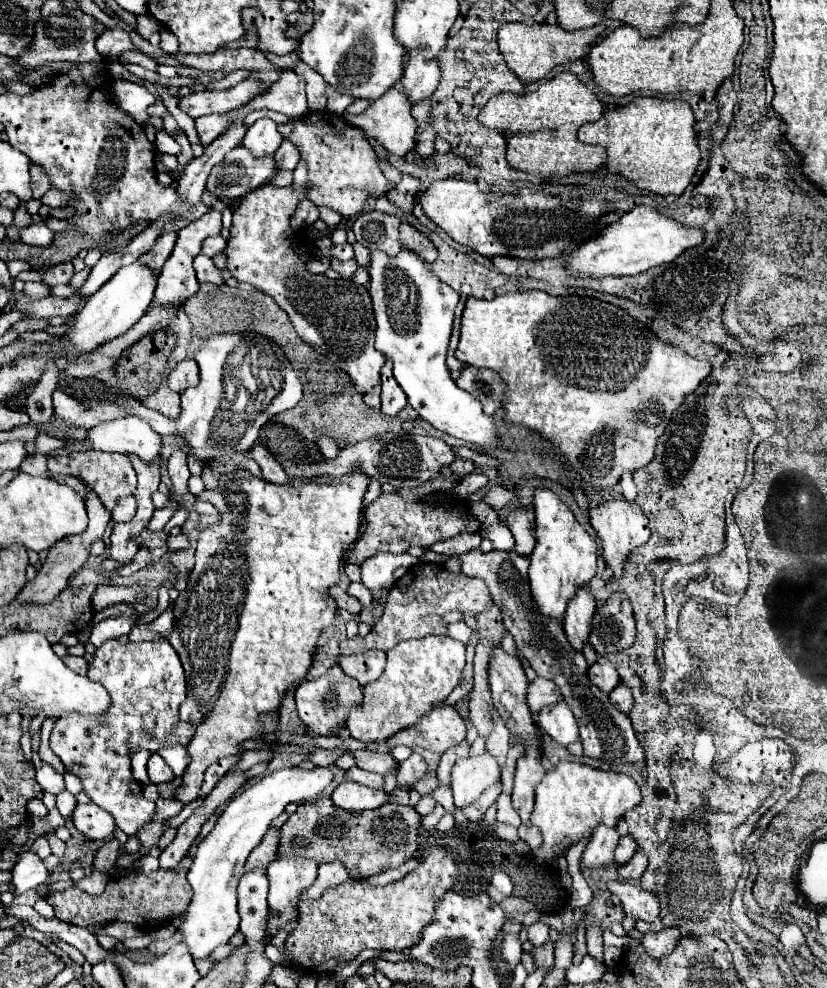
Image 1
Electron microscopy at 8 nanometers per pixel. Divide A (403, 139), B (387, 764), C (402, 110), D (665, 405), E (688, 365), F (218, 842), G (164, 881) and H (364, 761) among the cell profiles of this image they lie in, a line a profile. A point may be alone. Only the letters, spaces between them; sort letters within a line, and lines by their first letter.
A C
B H
D E
F
G

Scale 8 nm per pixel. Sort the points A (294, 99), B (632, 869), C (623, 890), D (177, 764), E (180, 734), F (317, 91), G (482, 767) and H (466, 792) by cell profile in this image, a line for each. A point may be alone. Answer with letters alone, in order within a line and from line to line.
A
B
C
D
E
F
G H

